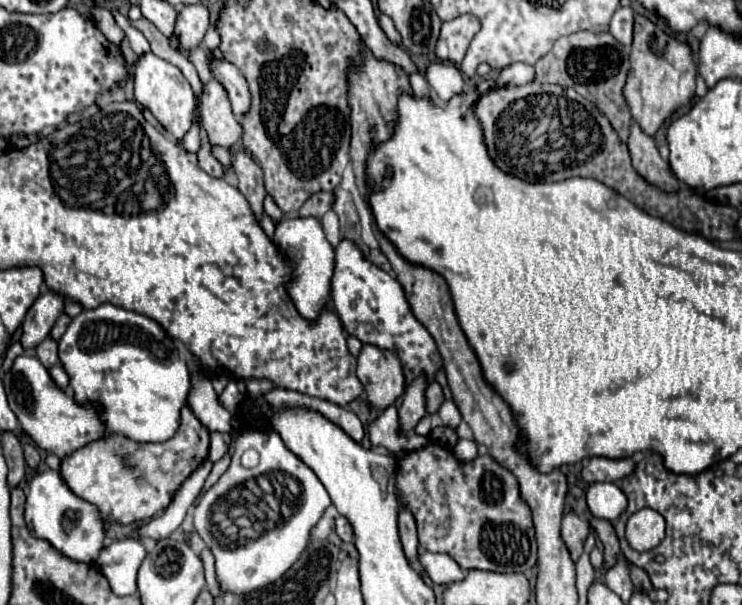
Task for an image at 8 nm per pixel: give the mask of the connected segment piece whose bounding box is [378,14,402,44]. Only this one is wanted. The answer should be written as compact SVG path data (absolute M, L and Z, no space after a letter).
M380 14L380 18L378 18L378 24L382 26L382 30L384 30L384 34L390 38L390 42L394 42L394 44L400 44L400 42L402 42L402 38L400 38L398 30L394 28L394 22L392 22L392 18L390 18L390 16L386 16L386 14Z

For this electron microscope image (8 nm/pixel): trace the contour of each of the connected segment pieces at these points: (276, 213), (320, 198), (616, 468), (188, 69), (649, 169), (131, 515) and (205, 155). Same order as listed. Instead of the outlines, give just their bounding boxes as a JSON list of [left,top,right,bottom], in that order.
[[264,196,284,224],[298,192,334,218],[582,458,634,482],[132,18,202,92],[628,122,678,192],[60,406,210,524],[198,130,224,178]]

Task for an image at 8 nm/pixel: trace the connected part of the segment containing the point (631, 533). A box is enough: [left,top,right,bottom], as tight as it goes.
[626,508,666,552]

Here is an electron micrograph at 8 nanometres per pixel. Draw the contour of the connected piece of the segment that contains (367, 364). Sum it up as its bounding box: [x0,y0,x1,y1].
[356,344,406,412]

